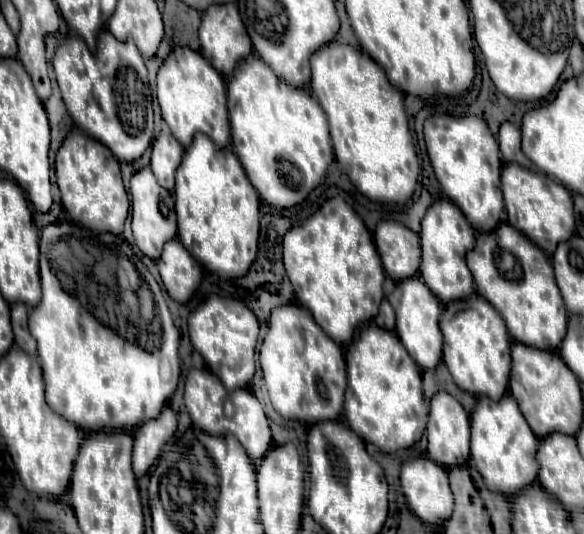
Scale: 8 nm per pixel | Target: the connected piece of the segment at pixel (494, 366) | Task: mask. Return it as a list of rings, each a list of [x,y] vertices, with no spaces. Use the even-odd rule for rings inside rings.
[[[478,294],[474,298],[462,298],[462,302],[450,302],[450,306],[444,306],[440,328],[444,334],[444,362],[454,382],[476,396],[488,396],[490,400],[502,398],[508,388],[512,338],[494,306],[486,298],[478,298]]]

